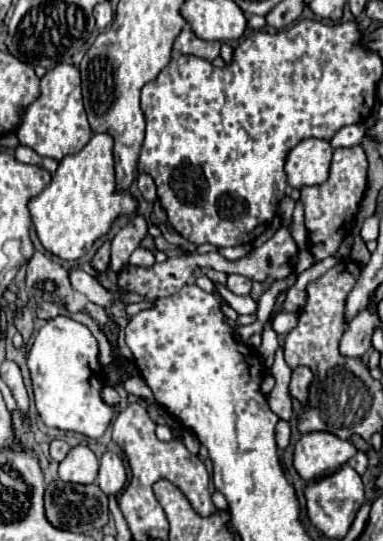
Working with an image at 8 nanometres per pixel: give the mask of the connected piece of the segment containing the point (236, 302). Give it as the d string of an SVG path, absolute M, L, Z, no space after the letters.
M215 282L215 288L237 314L253 314L257 310L257 304L251 300L251 296L235 296L223 284L217 284L217 282Z

